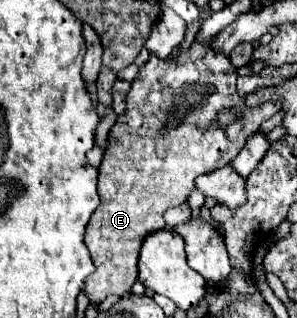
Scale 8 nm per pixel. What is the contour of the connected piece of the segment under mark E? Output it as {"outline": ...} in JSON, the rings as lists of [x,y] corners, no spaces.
{"outline":[[[209,40],[193,42],[189,50],[179,46],[177,58],[161,60],[151,54],[147,64],[141,66],[139,76],[131,84],[131,90],[127,94],[129,110],[117,118],[115,126],[109,132],[105,156],[99,166],[97,192],[101,204],[91,214],[85,232],[85,244],[89,248],[93,264],[97,266],[97,270],[85,280],[85,292],[91,302],[101,302],[109,294],[123,296],[131,290],[133,282],[137,280],[137,258],[141,244],[151,232],[165,228],[165,210],[179,206],[187,200],[189,192],[195,188],[197,176],[235,160],[239,150],[245,146],[247,136],[257,132],[265,120],[279,112],[277,104],[259,104],[257,108],[241,112],[241,116],[237,116],[237,120],[233,120],[231,124],[221,124],[221,112],[245,108],[241,96],[235,90],[235,80],[237,68],[231,64],[229,56],[215,52]]]}

